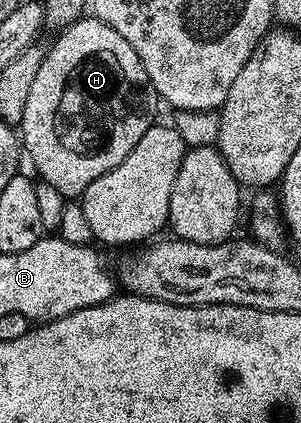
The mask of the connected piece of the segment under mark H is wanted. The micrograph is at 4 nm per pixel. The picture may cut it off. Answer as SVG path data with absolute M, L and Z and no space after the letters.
M84 17L78 19L76 23L70 23L67 27L62 28L56 35L59 36L56 37L55 44L50 44L47 47L47 55L41 61L41 69L37 72L33 86L29 89L29 98L25 101L25 117L21 124L21 147L26 158L27 155L31 158L31 163L35 166L36 173L40 175L38 178L42 182L57 189L57 193L61 193L64 197L79 197L90 183L97 181L97 177L109 173L109 169L121 165L121 161L125 161L125 157L129 157L133 145L137 145L137 141L141 141L143 134L153 125L154 119L151 118L155 115L157 99L153 94L149 77L145 73L145 65L141 65L133 45L129 45L129 41L125 41L125 37L121 37L121 33L117 33L117 29L105 25L97 18Z

